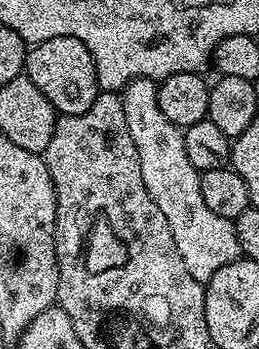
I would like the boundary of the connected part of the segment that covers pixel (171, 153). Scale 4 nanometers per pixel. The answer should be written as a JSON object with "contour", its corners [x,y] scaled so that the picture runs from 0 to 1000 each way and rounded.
{"contour":[[[514,226],[463,264],[479,301],[479,347],[494,347],[494,381],[510,381],[510,407],[525,413],[525,438],[541,450],[541,507],[556,507],[556,542],[571,542],[571,564],[602,576],[602,599],[633,610],[633,633],[649,633],[649,656],[664,656],[664,691],[680,691],[680,713],[695,736],[710,736],[710,762],[726,782],[757,794],[757,805],[795,814],[834,782],[834,771],[865,771],[900,742],[923,739],[927,716],[915,662],[900,636],[865,622],[834,622],[803,587],[788,587],[788,564],[772,553],[772,496],[726,461],[726,438],[710,438],[707,367],[664,358],[618,324],[610,287],[610,238],[591,226]]]}

